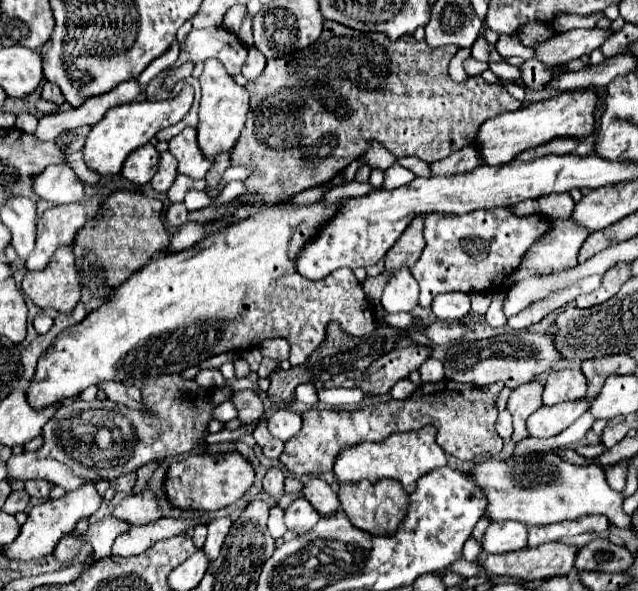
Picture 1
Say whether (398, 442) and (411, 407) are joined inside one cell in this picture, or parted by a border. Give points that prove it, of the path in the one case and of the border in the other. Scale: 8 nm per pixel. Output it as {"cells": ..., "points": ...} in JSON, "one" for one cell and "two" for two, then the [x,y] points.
{"cells":"two","points":[[344,448],[364,442],[380,443],[393,435],[393,433],[418,431],[423,427],[432,425],[437,428],[436,442],[450,458]]}

